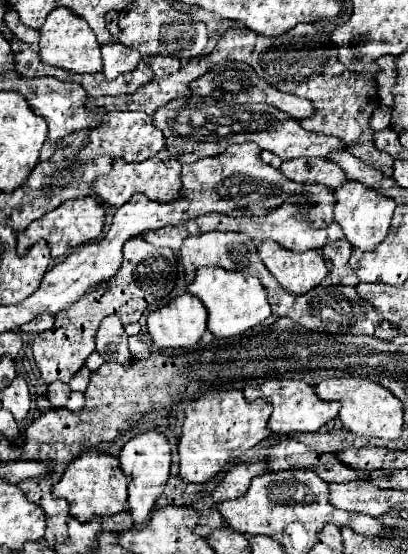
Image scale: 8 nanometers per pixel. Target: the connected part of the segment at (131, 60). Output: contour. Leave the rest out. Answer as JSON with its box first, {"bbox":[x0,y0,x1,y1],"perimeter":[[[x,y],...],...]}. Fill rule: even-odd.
{"bbox":[101,42,141,78],"perimeter":[[[109,42],[101,46],[101,56],[103,56],[103,76],[105,78],[117,78],[119,74],[127,74],[139,66],[141,54],[125,48],[121,42]]]}

